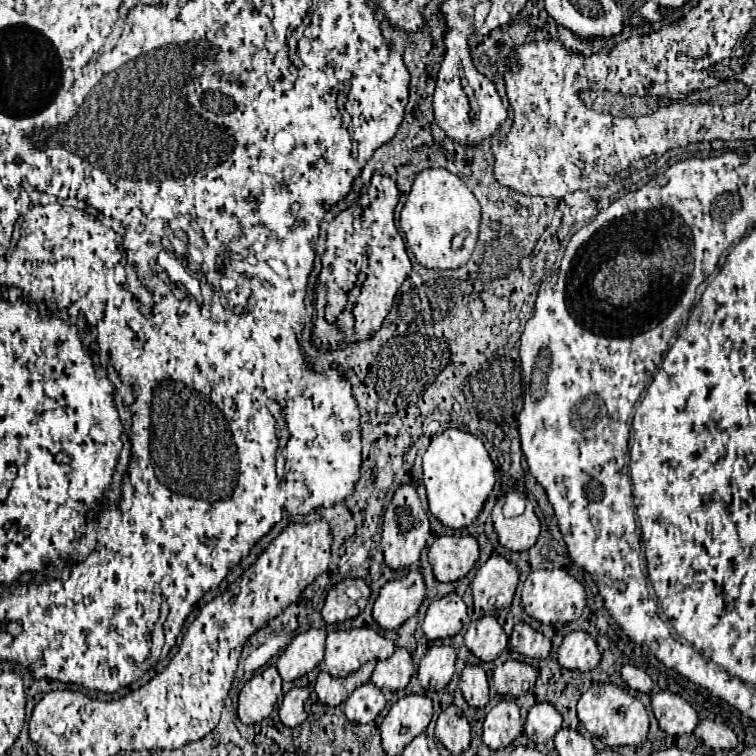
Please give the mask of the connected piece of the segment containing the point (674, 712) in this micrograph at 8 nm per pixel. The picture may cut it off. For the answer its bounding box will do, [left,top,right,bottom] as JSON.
[652,691,698,737]

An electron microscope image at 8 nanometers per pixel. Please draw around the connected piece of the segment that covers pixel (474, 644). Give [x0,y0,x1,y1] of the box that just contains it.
[464,615,508,663]

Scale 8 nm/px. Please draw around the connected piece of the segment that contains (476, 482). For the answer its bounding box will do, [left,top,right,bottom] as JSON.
[424,429,496,529]

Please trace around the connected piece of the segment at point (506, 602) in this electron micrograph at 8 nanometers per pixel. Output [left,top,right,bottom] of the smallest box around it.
[472,555,518,611]

